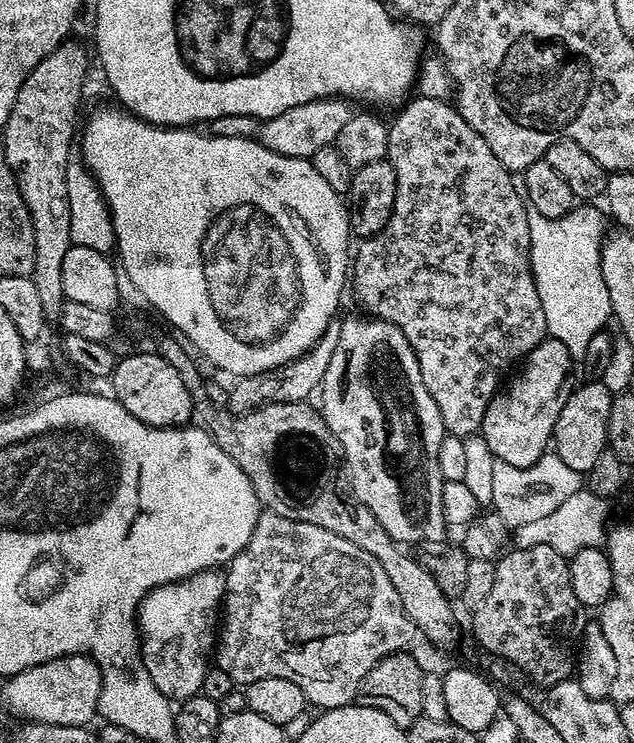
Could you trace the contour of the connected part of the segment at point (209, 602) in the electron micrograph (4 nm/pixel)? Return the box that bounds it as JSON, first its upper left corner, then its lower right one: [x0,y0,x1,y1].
[140,570,225,702]

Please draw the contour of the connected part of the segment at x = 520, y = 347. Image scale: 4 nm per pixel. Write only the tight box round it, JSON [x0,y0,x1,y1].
[350,95,548,438]

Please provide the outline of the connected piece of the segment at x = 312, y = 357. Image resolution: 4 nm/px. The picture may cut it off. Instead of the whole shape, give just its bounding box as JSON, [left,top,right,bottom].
[227,322,340,414]

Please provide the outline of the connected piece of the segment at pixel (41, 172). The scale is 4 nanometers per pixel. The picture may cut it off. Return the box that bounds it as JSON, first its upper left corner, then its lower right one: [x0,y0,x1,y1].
[2,38,87,318]

